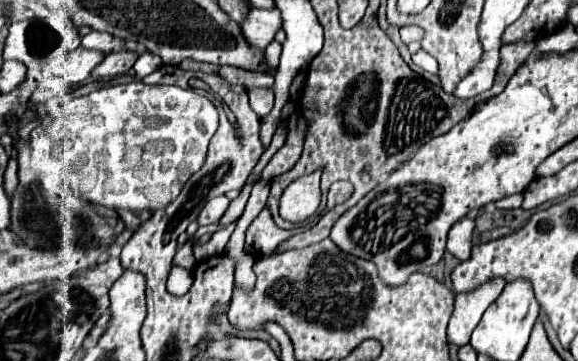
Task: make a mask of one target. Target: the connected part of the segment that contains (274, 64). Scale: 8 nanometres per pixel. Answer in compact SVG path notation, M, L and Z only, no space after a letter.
M273 40L265 50L266 62L270 69L277 70L279 65L279 59L282 51L282 45Z

